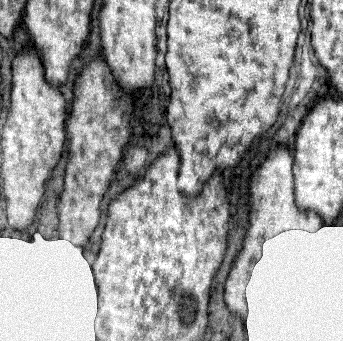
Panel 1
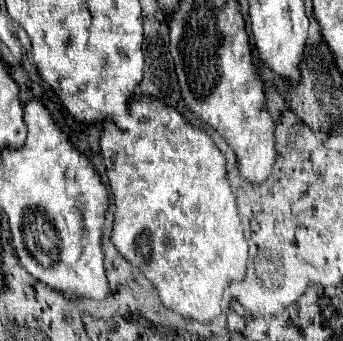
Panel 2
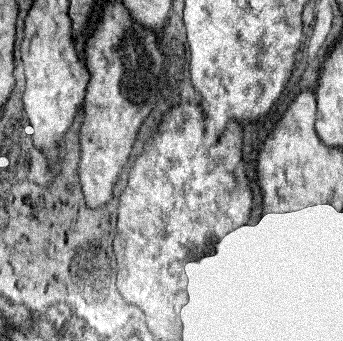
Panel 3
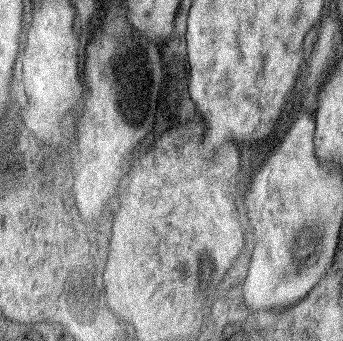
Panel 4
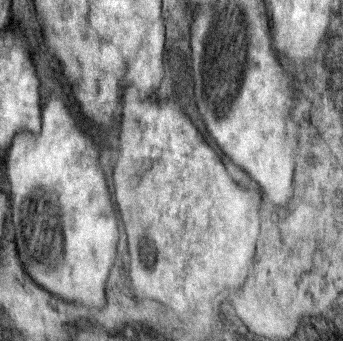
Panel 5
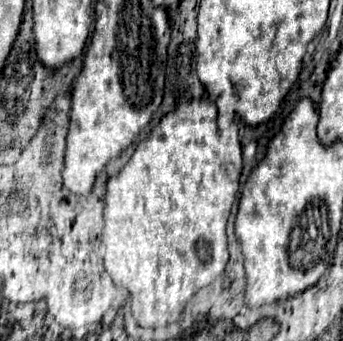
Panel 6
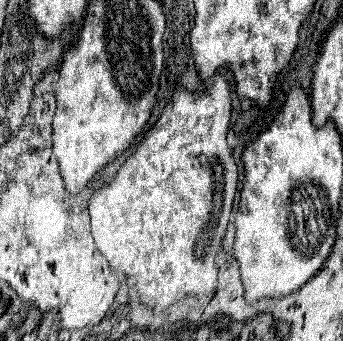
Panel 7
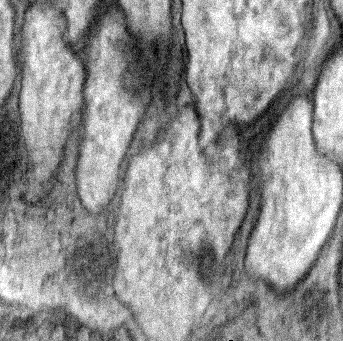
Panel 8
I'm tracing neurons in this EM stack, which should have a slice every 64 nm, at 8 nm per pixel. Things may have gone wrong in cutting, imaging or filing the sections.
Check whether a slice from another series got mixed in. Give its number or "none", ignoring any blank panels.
none

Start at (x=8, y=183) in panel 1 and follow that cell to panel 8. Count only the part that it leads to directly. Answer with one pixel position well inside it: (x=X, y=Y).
(x=52, y=94)

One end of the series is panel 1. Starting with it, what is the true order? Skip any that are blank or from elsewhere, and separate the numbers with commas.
1, 8, 3, 4, 2, 6, 5, 7

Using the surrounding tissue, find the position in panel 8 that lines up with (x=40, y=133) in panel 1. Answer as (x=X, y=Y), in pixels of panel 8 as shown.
(x=59, y=97)

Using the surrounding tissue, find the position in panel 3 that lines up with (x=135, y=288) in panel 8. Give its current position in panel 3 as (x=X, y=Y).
(x=140, y=287)

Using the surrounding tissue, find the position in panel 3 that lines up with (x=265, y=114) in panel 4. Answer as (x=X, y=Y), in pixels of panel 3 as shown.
(x=265, y=89)

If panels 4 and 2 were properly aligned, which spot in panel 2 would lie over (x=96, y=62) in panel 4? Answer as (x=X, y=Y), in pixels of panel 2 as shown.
(x=234, y=34)

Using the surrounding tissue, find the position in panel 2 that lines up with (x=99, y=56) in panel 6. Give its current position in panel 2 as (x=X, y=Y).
(x=239, y=42)

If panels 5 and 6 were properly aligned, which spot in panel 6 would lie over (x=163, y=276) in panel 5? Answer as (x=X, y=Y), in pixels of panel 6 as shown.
(x=187, y=269)

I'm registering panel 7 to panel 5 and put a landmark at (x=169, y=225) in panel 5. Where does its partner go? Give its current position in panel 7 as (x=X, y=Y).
(x=181, y=220)

